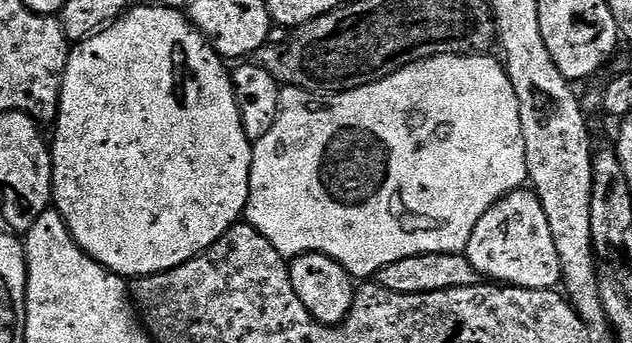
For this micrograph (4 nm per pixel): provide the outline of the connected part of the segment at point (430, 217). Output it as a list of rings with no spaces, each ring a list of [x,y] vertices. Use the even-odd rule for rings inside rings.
[[[457,55],[455,57],[431,57],[425,61],[416,61],[413,65],[408,65],[396,73],[390,74],[386,79],[370,83],[366,87],[351,89],[345,93],[334,93],[328,96],[319,93],[307,93],[305,89],[281,88],[280,110],[278,119],[262,139],[255,141],[252,147],[252,166],[250,167],[250,191],[248,192],[248,208],[246,210],[247,224],[260,232],[266,240],[272,244],[274,251],[278,251],[286,259],[300,257],[304,253],[324,253],[330,259],[334,259],[352,278],[372,279],[386,263],[398,263],[398,259],[410,259],[410,255],[426,255],[427,253],[464,253],[470,243],[470,235],[474,235],[474,227],[478,227],[478,219],[494,207],[496,201],[501,201],[507,193],[512,193],[515,189],[525,188],[528,181],[528,168],[526,167],[526,147],[522,139],[522,119],[518,115],[518,95],[514,95],[514,87],[508,78],[508,70],[504,68],[499,60],[496,61],[492,55]]]

